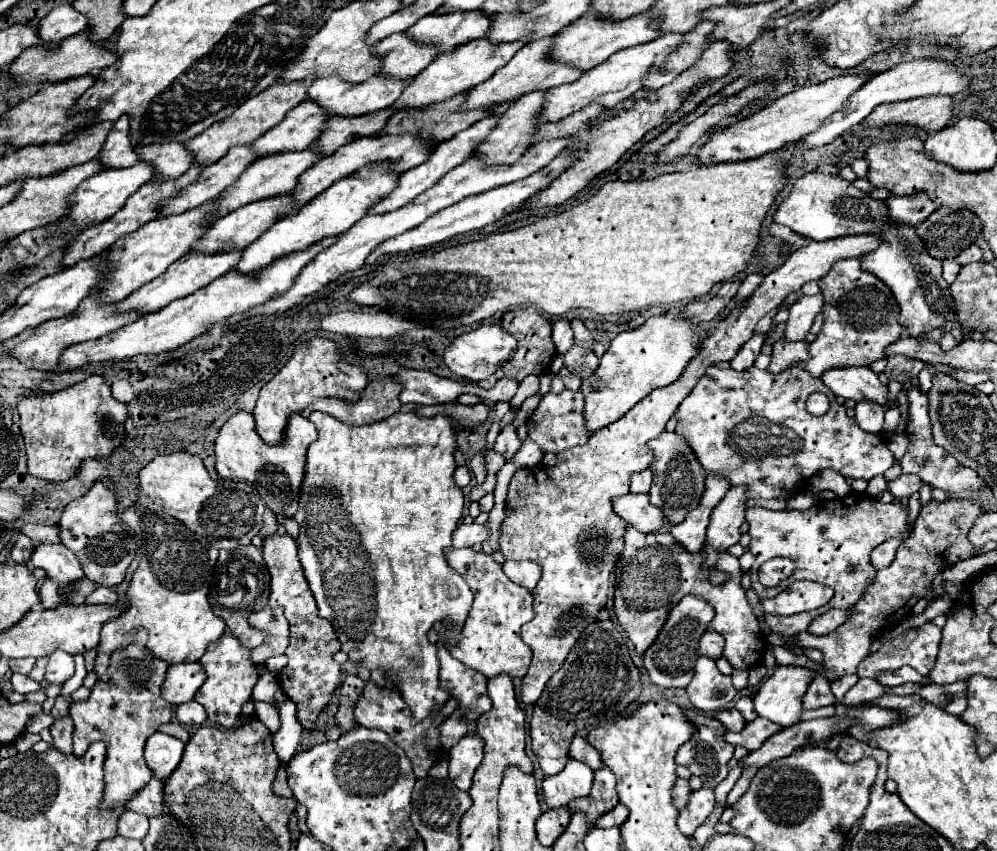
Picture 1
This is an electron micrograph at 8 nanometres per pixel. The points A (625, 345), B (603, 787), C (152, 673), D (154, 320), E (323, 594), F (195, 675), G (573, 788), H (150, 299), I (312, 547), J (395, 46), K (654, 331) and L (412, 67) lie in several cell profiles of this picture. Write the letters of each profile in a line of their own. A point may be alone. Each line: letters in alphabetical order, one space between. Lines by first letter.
A K
B
C
D
E I
F
G
H
J L

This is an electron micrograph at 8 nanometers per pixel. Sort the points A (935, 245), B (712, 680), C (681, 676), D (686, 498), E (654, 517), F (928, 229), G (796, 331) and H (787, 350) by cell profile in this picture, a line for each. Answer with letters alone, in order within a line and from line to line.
A F
B
C
D
E
G
H

